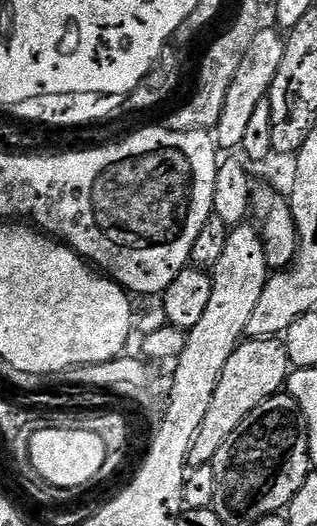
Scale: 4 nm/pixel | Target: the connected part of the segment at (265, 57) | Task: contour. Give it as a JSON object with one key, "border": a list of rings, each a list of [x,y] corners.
{"border":[[[262,33],[252,41],[248,53],[244,53],[244,61],[240,61],[240,69],[236,69],[236,77],[232,77],[228,97],[224,97],[224,110],[220,113],[220,121],[212,132],[215,144],[223,152],[234,153],[241,148],[248,120],[252,118],[256,105],[268,98],[272,81],[276,81],[276,69],[280,69],[285,48],[286,41],[281,34],[278,36]]]}

